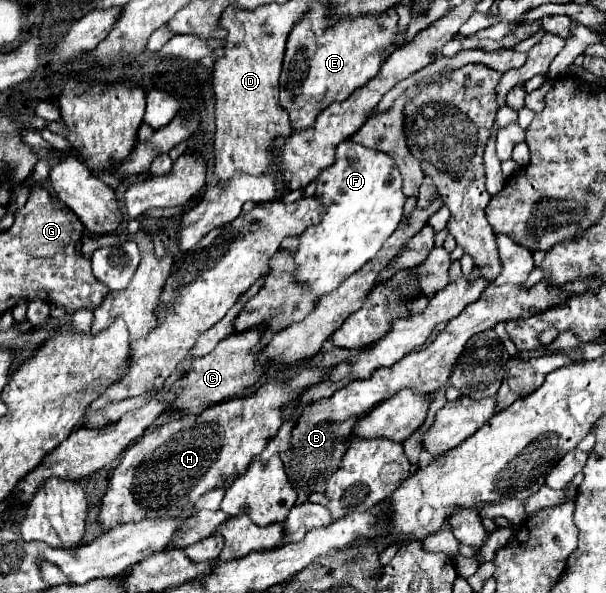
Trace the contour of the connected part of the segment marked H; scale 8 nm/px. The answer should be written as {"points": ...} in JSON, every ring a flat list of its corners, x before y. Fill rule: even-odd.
{"points":[[302,367,296,373,296,377,288,383,266,383,252,397,222,401,218,405,208,407,202,415,184,415,180,419,174,419,156,427,152,433,146,433,138,443,134,443,130,449,124,451,122,463,114,471,108,493,102,499,104,505,98,517,98,525,104,531,108,531,120,523,158,519,158,517,176,517,182,511,194,511,194,501,198,501,206,491,224,487,224,485,228,487,232,483,232,477,246,473,250,461,264,451,268,439,274,437,274,433,284,423,286,419,284,407,292,403,292,399,300,395,304,389,322,381,322,377,328,375,328,371,330,369],[222,477,228,477,228,481,224,483]]}

